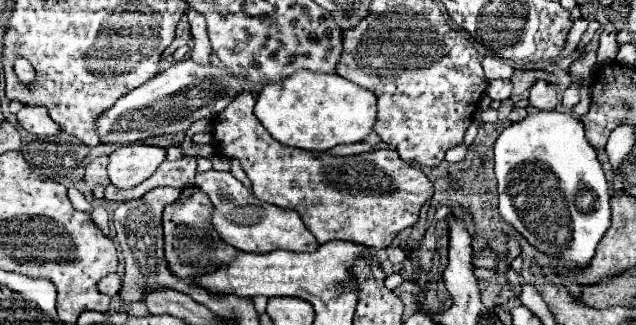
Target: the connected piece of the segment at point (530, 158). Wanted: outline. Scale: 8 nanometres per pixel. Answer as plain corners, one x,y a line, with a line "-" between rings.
556,110
532,112
522,122
510,124
502,130
494,144
494,162
500,216
540,252
562,260
572,268
586,268
596,254
598,242
610,226
610,194
596,150
584,136
582,122
572,114
560,114

